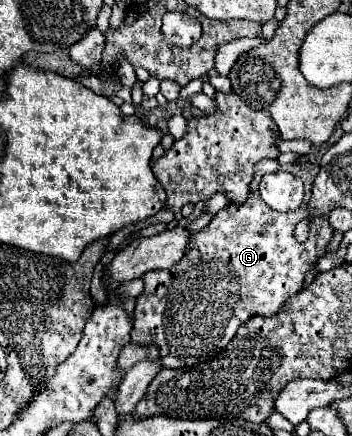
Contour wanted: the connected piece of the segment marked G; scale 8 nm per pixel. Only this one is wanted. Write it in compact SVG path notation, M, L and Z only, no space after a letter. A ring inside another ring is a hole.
M265 159L257 163L253 181L251 181L251 193L243 205L229 205L221 209L211 223L195 233L189 239L189 245L185 249L185 257L173 265L173 269L155 269L145 273L143 283L145 291L137 297L135 305L135 323L131 331L133 343L157 343L161 351L161 363L167 369L181 369L191 367L195 363L201 363L213 355L217 355L235 335L241 323L251 319L253 315L267 315L271 317L281 309L281 305L289 299L289 295L295 295L303 287L305 273L317 263L317 259L325 253L327 245L333 239L333 227L329 225L327 217L315 217L311 219L311 229L307 241L299 243L293 235L295 225L301 219L309 217L309 197L311 197L311 185L319 173L319 165L315 163L295 163L295 165L281 165L273 159ZM267 171L293 171L293 175L301 177L305 181L305 199L303 205L293 213L277 213L267 203L263 203L259 195L259 181Z

